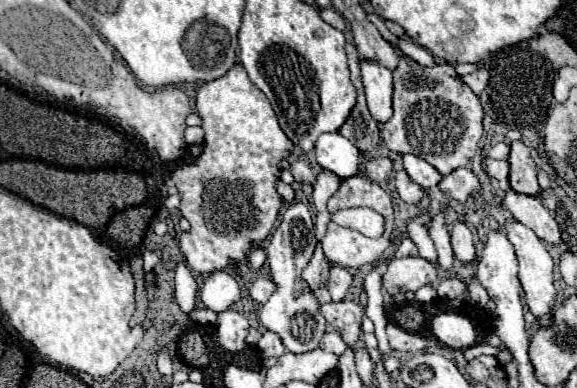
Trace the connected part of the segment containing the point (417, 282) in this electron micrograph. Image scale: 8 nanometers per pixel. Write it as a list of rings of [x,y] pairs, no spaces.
[[[423,257],[391,259],[389,269],[383,275],[383,287],[391,297],[395,297],[397,293],[415,293],[419,287],[433,283],[435,277],[437,269]]]

